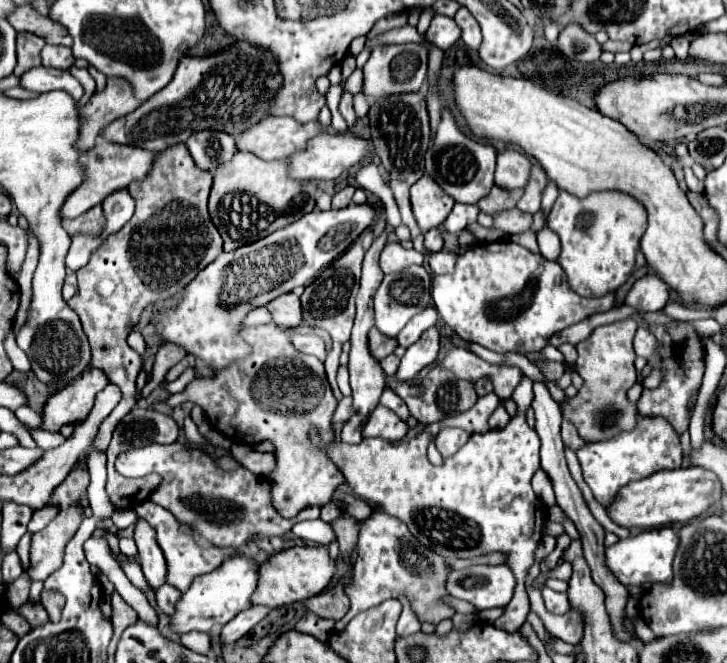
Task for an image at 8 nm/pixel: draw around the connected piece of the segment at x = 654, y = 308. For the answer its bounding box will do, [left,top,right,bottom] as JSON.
[625,276,669,312]

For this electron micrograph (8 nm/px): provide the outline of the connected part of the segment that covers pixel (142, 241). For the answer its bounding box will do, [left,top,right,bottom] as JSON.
[67,146,223,450]

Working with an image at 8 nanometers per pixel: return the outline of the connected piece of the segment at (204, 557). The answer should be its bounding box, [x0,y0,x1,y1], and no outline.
[135,502,225,592]

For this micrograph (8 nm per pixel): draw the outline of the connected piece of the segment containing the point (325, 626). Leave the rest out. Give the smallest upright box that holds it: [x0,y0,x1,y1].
[295,614,333,642]

